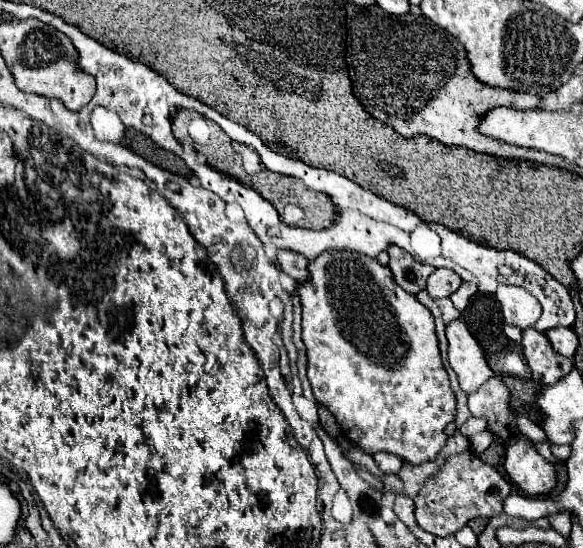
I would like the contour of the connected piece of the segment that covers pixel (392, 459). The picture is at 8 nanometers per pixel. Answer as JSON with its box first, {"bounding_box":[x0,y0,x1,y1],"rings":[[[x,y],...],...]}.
{"bounding_box":[374,452,402,474],"rings":[[[376,452],[374,460],[384,474],[396,474],[402,468],[402,460],[394,454],[388,454],[388,452]]]}

